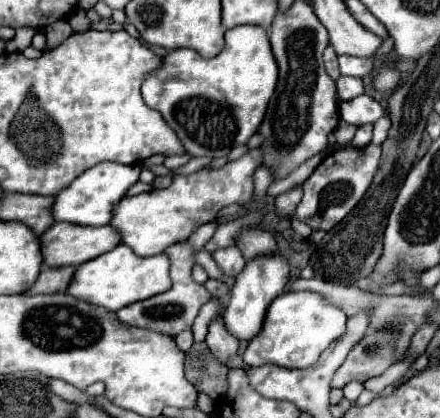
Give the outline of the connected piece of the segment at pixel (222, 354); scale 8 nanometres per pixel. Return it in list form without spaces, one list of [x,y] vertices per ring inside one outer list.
[[[217,316],[209,322],[209,332],[205,338],[205,344],[209,346],[209,350],[213,352],[215,358],[219,358],[219,362],[225,364],[225,360],[237,352],[239,342],[237,338],[227,330],[223,316]]]

